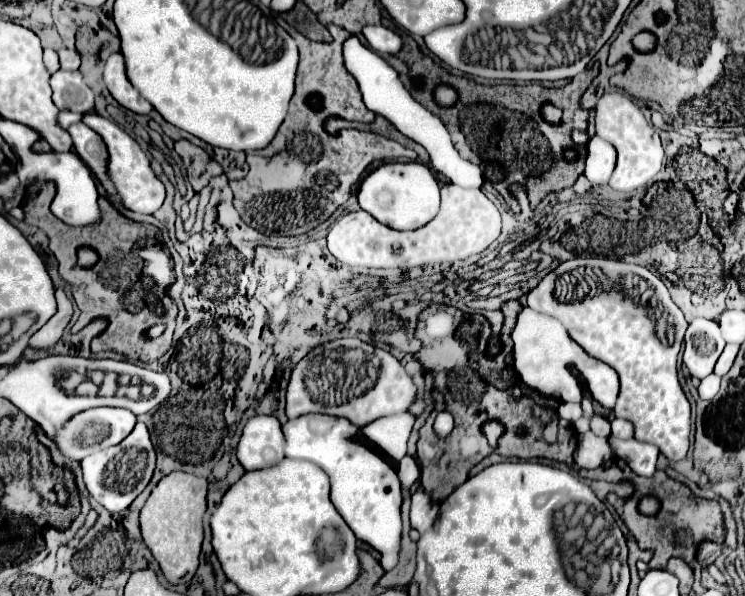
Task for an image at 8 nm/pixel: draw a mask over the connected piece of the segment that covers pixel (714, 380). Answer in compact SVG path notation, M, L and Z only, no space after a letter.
M711 373L707 379L703 379L701 385L699 385L699 397L705 399L705 401L711 401L719 391L719 381L721 379L715 373Z

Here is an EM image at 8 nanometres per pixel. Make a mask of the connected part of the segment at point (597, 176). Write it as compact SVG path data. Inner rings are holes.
M593 135L587 143L587 161L585 161L585 177L591 181L591 183L597 183L597 185L605 185L615 169L615 161L617 161L617 151L615 147Z

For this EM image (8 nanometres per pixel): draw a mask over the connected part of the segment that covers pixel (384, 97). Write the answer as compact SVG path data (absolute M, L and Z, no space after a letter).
M349 37L345 41L343 57L345 57L347 71L355 77L359 85L367 109L385 117L401 133L405 133L407 137L411 137L413 141L422 145L429 155L431 167L437 173L445 175L451 183L463 185L463 187L483 185L481 169L457 153L444 123L411 97L411 93L405 89L403 81L399 79L399 73L387 61L371 51L370 48L365 47L357 37Z

